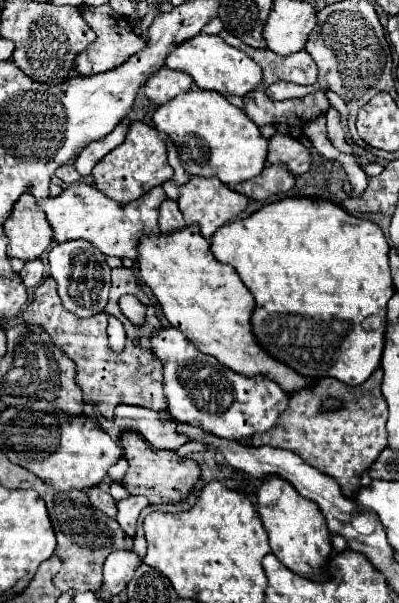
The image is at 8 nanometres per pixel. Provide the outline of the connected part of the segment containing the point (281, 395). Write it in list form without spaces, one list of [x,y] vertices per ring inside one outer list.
[[[174,327],[154,329],[150,335],[152,355],[160,359],[164,369],[164,395],[168,411],[176,421],[196,425],[218,437],[242,441],[254,433],[266,433],[276,425],[280,413],[288,407],[288,393],[264,375],[244,377],[210,355],[198,351]]]

